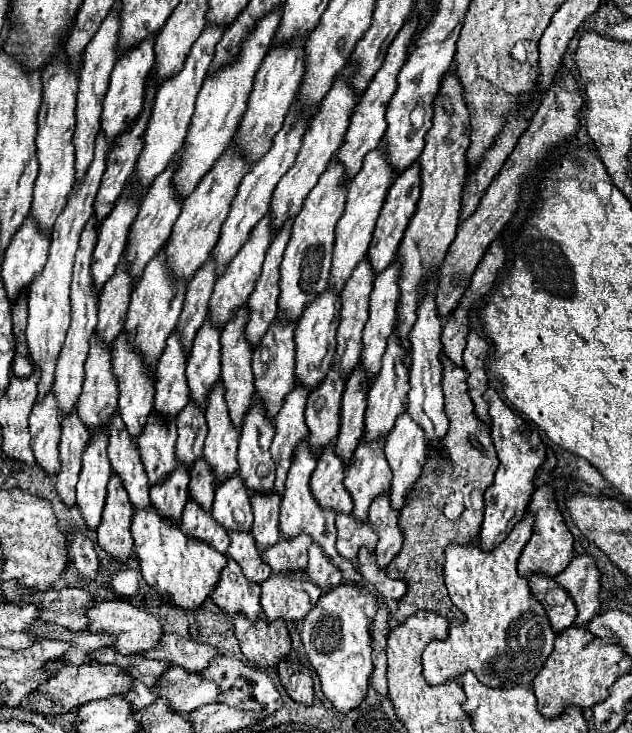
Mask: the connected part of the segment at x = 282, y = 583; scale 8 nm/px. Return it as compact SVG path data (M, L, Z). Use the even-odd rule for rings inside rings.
M307 569L271 573L261 583L261 607L269 621L299 621L317 603L321 589L309 579Z

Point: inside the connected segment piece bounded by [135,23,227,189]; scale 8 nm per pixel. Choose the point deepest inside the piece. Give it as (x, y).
(175, 100)

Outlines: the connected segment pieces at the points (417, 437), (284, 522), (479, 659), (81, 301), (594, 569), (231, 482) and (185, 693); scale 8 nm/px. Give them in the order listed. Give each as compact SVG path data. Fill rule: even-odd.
M403 411L397 417L395 427L385 443L385 457L389 459L389 465L393 469L391 503L397 511L403 507L409 489L413 489L413 483L421 475L425 455L425 431L413 421L413 417L407 411Z
M305 437L297 449L295 449L295 455L293 455L293 463L291 463L291 469L287 473L287 483L285 483L285 493L283 493L283 499L281 499L281 517L279 517L279 529L283 531L285 537L293 537L293 535L299 535L301 531L309 533L313 537L313 541L321 543L321 547L325 549L325 553L333 559L333 563L339 565L339 569L343 571L343 581L349 583L357 583L357 585L363 585L363 577L355 571L355 567L351 565L349 559L337 555L337 549L335 549L335 511L333 509L325 509L317 503L317 499L313 497L311 493L311 487L309 487L309 479L311 479L311 473L317 465L317 459L313 455L313 449L309 445L309 437Z
M529 511L523 515L523 519L513 527L513 531L507 535L505 541L501 541L497 547L491 551L483 551L479 541L469 541L465 545L461 543L451 543L445 547L445 585L449 589L451 601L463 611L465 621L463 623L451 623L449 625L449 635L443 641L429 641L425 651L423 651L423 675L427 683L439 685L445 683L445 679L457 677L463 671L471 669L477 679L481 679L489 687L507 687L513 683L531 683L535 675L541 671L545 665L549 653L553 651L553 641L555 633L551 629L551 623L547 619L547 613L543 605L535 599L535 595L529 589L529 579L517 571L517 559L521 555L521 549L531 537L535 523L535 515Z
M93 215L79 241L79 249L75 255L75 269L73 269L73 283L71 283L71 327L67 331L67 339L63 343L61 355L57 359L57 371L55 371L55 395L59 399L59 409L61 413L71 411L73 405L77 403L77 397L81 393L81 383L83 383L83 363L87 359L89 351L89 337L97 327L97 309L99 309L99 297L93 287L93 277L91 277L91 263L93 263L93 251L97 245L97 233L99 233L99 221Z
M587 553L577 555L555 579L561 587L569 591L569 595L577 605L577 611L579 611L577 625L589 623L589 619L597 615L597 611L601 611L599 579L601 579L599 567L593 555L587 555Z
M239 473L227 477L215 489L215 501L211 507L211 515L219 521L227 531L249 531L253 523L249 489Z
M173 665L165 673L163 683L155 685L153 689L159 693L159 697L169 699L173 711L181 713L217 703L217 699L223 695L223 689L211 679L205 679L201 673L191 673L177 665Z

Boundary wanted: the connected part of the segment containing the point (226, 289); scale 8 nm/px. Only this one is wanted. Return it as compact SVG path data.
M267 213L265 219L261 219L261 221L257 223L257 227L251 231L249 241L237 251L237 255L235 255L235 257L229 261L229 265L225 267L225 275L217 277L217 283L215 283L211 301L209 301L209 315L211 315L213 323L217 323L219 327L223 327L223 325L231 319L231 313L233 313L237 307L241 307L241 305L247 303L247 299L249 299L249 295L251 295L251 291L253 291L253 287L255 287L255 281L257 281L257 277L259 277L259 273L261 273L261 265L263 265L265 253L267 253L267 249L269 249L269 245L271 245L273 231L275 231L273 227L269 227L269 219L273 219L271 213Z

